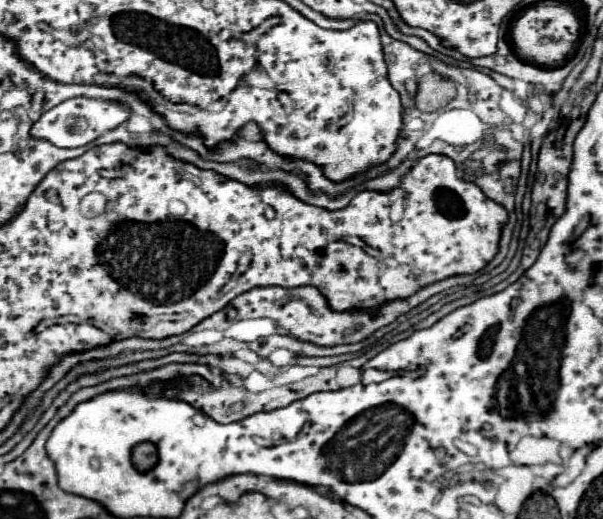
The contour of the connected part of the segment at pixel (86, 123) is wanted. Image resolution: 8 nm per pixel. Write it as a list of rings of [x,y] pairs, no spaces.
[[[73,97],[57,107],[43,113],[43,117],[31,127],[31,135],[37,139],[45,139],[55,147],[81,147],[95,141],[99,135],[115,129],[131,117],[131,109],[119,101],[107,99],[89,99],[89,97]]]

